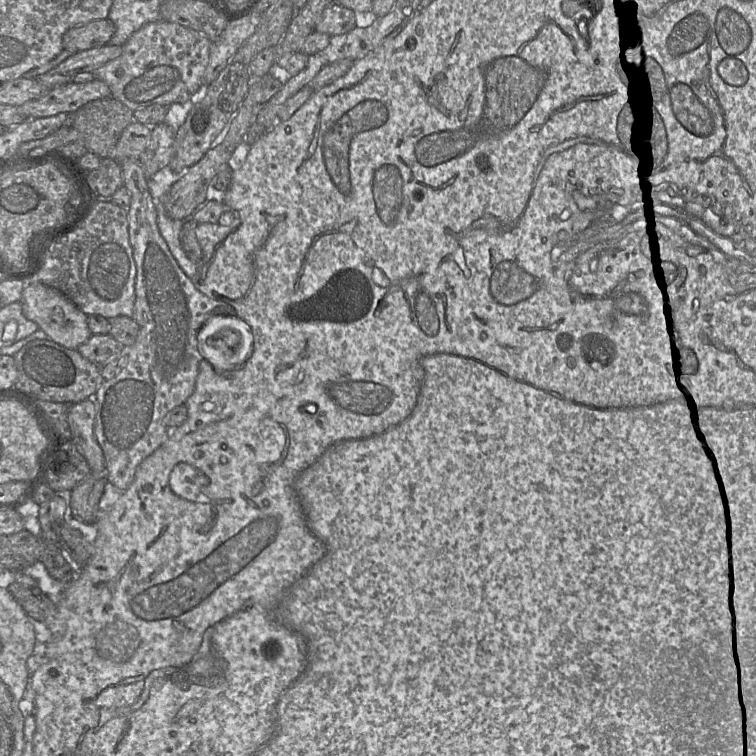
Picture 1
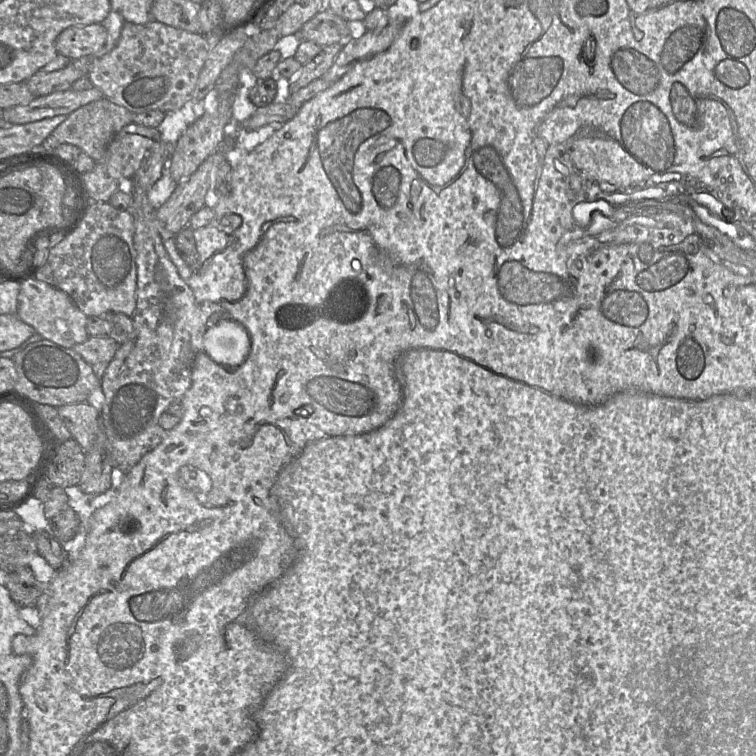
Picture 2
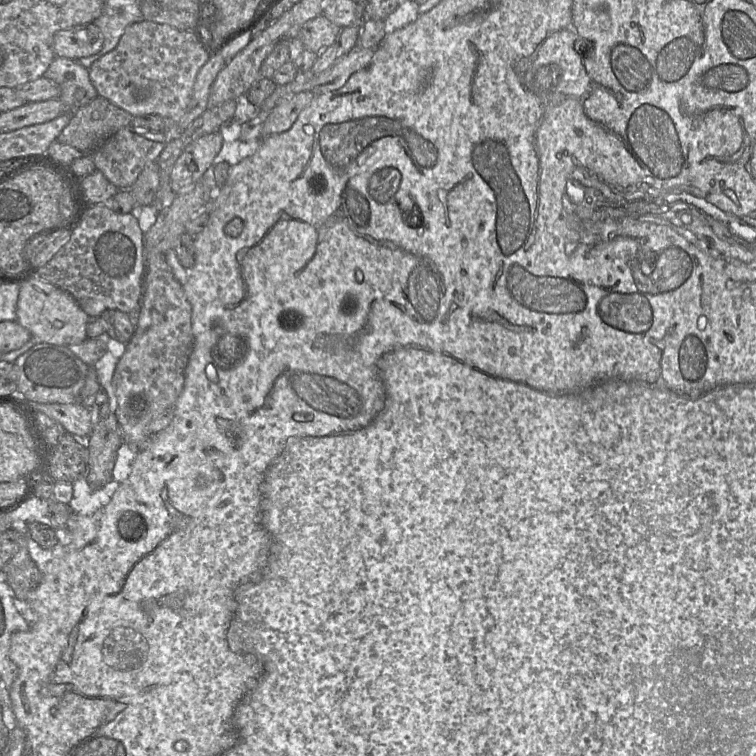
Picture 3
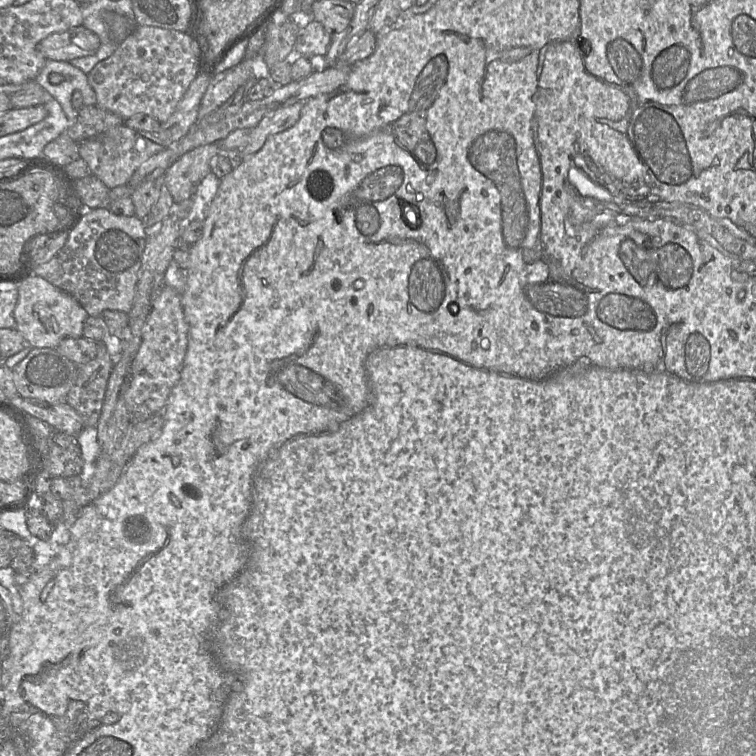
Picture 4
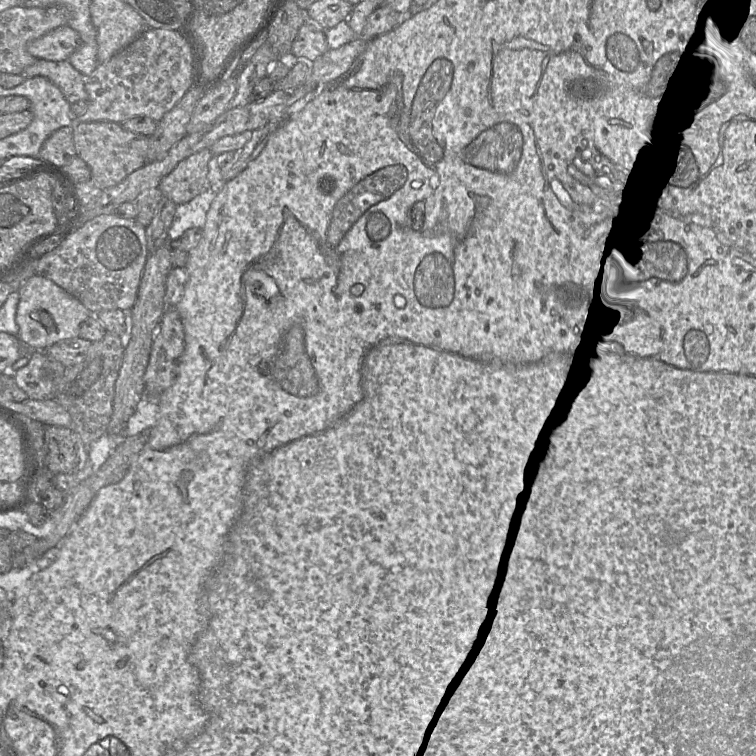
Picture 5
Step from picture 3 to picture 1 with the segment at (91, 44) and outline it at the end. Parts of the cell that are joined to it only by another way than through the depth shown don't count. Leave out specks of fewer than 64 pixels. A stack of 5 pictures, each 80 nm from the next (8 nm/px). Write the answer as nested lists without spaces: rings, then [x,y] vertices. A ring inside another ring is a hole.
[[[108,19],[93,20],[69,29],[63,35],[63,48],[72,54],[104,46],[115,33],[114,23]]]

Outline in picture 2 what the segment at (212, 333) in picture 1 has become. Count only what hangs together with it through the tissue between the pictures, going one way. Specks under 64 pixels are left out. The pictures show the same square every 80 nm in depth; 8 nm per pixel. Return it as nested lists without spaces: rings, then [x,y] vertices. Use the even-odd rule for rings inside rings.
[[[231,318],[217,320],[203,335],[203,350],[223,367],[242,366],[251,350],[249,333],[242,324]]]

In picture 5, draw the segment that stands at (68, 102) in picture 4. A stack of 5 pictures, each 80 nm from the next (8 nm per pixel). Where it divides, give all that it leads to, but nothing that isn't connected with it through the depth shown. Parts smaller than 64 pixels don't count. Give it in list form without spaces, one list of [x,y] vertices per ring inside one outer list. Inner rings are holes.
[[[37,59],[36,62],[24,69],[26,79],[43,76],[59,87],[64,97],[70,104],[79,100],[89,100],[89,95],[85,89],[85,77],[77,71],[69,62],[48,61]],[[33,70],[33,71],[31,71]]]

